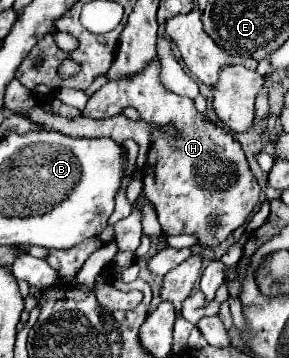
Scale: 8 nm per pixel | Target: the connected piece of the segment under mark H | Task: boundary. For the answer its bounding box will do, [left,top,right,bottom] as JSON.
[82,56,260,248]

